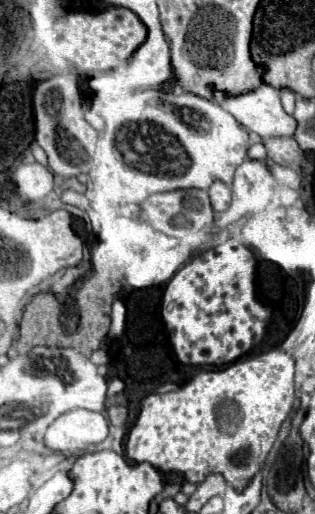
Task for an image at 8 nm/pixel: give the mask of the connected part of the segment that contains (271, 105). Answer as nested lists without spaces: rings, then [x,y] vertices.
[[[214,84],[212,98],[230,112],[242,126],[248,130],[266,136],[294,136],[296,120],[288,116],[280,104],[280,94],[270,84],[260,84],[252,92],[240,96],[228,96],[222,90],[216,90]]]

